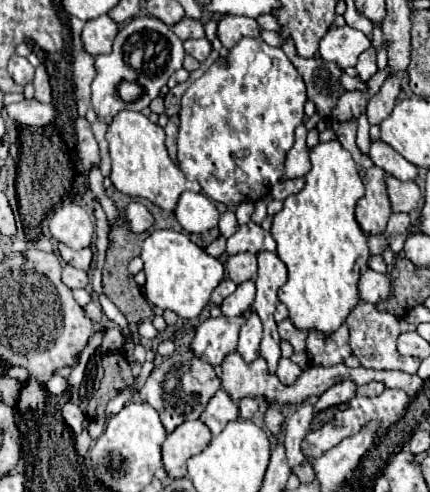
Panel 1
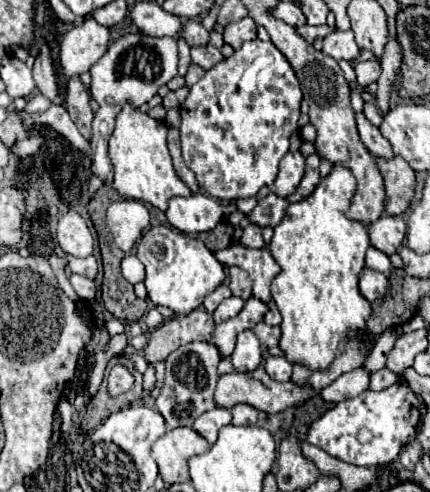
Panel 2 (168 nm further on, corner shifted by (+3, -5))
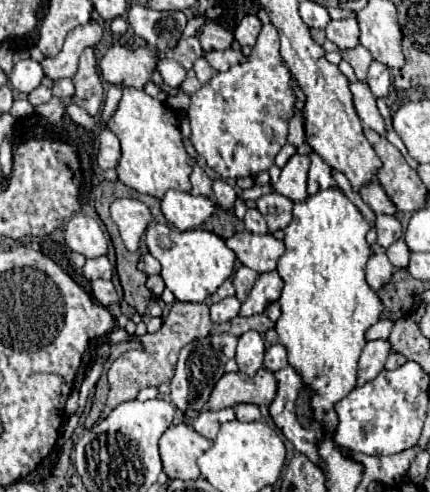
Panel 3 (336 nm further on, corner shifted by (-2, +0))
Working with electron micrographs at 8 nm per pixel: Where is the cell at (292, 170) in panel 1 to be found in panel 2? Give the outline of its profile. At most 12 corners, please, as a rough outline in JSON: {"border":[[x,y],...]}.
{"border":[[290,151],[280,161],[272,193],[288,197],[304,175],[304,155]]}

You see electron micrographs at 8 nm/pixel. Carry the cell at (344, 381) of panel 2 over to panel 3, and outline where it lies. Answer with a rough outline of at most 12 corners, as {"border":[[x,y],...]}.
{"border":[[389,340],[367,342],[359,358],[359,384],[373,380],[391,354]]}

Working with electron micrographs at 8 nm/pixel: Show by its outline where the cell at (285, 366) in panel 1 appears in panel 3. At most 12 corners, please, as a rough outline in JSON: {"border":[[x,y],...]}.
{"border":[[285,346],[265,350],[265,368],[275,372],[289,366]]}

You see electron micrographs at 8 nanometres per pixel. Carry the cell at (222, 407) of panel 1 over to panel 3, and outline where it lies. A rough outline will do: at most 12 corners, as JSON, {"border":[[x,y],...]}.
{"border":[[233,408],[205,410],[191,426],[205,438],[215,440],[223,422],[235,420]]}

